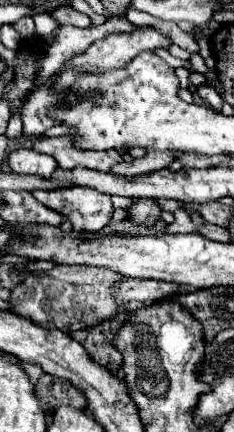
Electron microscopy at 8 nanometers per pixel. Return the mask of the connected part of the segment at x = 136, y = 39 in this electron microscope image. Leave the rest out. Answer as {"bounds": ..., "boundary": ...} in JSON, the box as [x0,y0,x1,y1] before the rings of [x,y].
{"bounds":[71,27,173,71],"boundary":[[[139,27],[131,33],[113,33],[95,41],[85,53],[75,55],[71,63],[81,71],[95,71],[95,69],[105,71],[105,69],[123,67],[139,51],[157,49],[157,47],[169,49],[171,45],[173,41],[155,27]]]}

